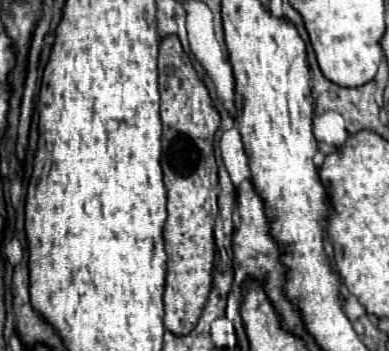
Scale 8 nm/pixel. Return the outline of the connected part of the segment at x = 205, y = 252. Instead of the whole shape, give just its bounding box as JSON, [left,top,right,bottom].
[158,34,220,334]

